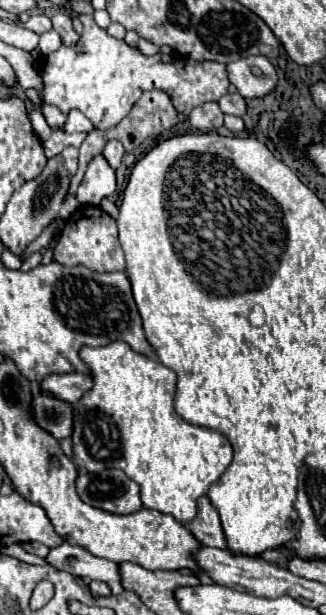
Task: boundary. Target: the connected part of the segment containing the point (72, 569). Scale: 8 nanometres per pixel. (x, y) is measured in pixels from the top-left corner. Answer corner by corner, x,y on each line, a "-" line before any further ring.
61,543
55,549
49,549
45,561
49,565
53,565
55,569
67,571
71,575
83,577
83,579
97,579
97,581
105,581
113,595
119,595
123,591
121,587
121,579
119,579
119,567
113,561
95,557
91,553
87,553
81,547
69,545
69,543

